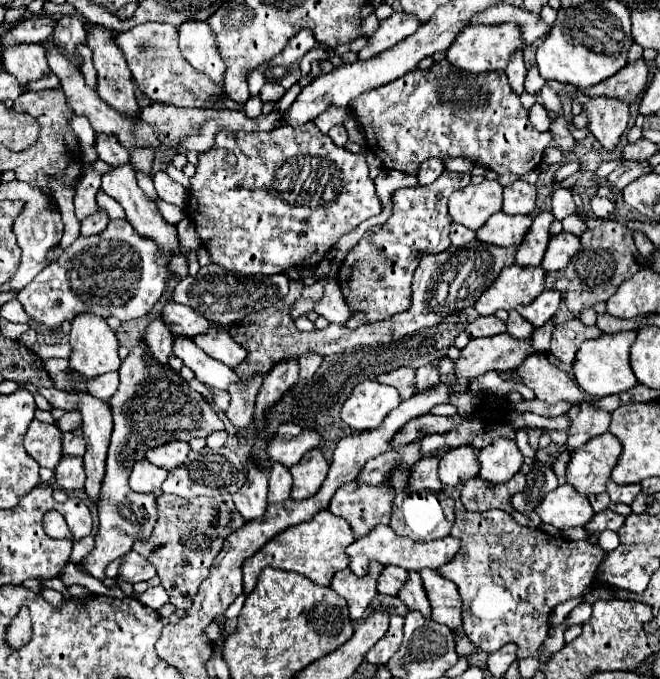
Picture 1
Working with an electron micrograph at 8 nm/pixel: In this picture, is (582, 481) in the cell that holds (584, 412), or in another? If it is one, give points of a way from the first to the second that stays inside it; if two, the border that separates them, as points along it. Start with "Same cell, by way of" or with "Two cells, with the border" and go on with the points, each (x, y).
Two cells, with the border (571, 450), (578, 449), (581, 445), (588, 443), (593, 437), (602, 435), (603, 433), (606, 433), (609, 430)

